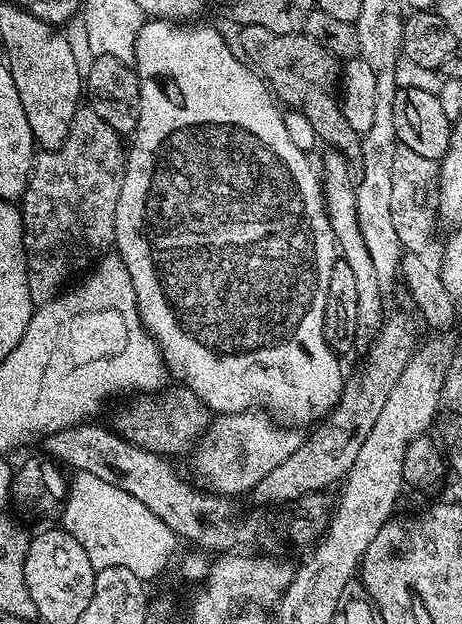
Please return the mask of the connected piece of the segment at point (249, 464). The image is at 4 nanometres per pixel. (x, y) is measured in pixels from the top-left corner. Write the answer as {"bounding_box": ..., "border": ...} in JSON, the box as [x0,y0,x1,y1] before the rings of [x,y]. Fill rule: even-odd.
{"bounding_box":[194,411,302,494],"border":[[[264,411],[225,413],[217,416],[214,423],[200,434],[194,445],[196,473],[213,494],[251,494],[253,487],[262,483],[262,479],[266,479],[266,475],[270,475],[270,471],[274,471],[282,459],[290,459],[290,455],[298,451],[302,434],[296,429],[283,429],[271,419]]]}

